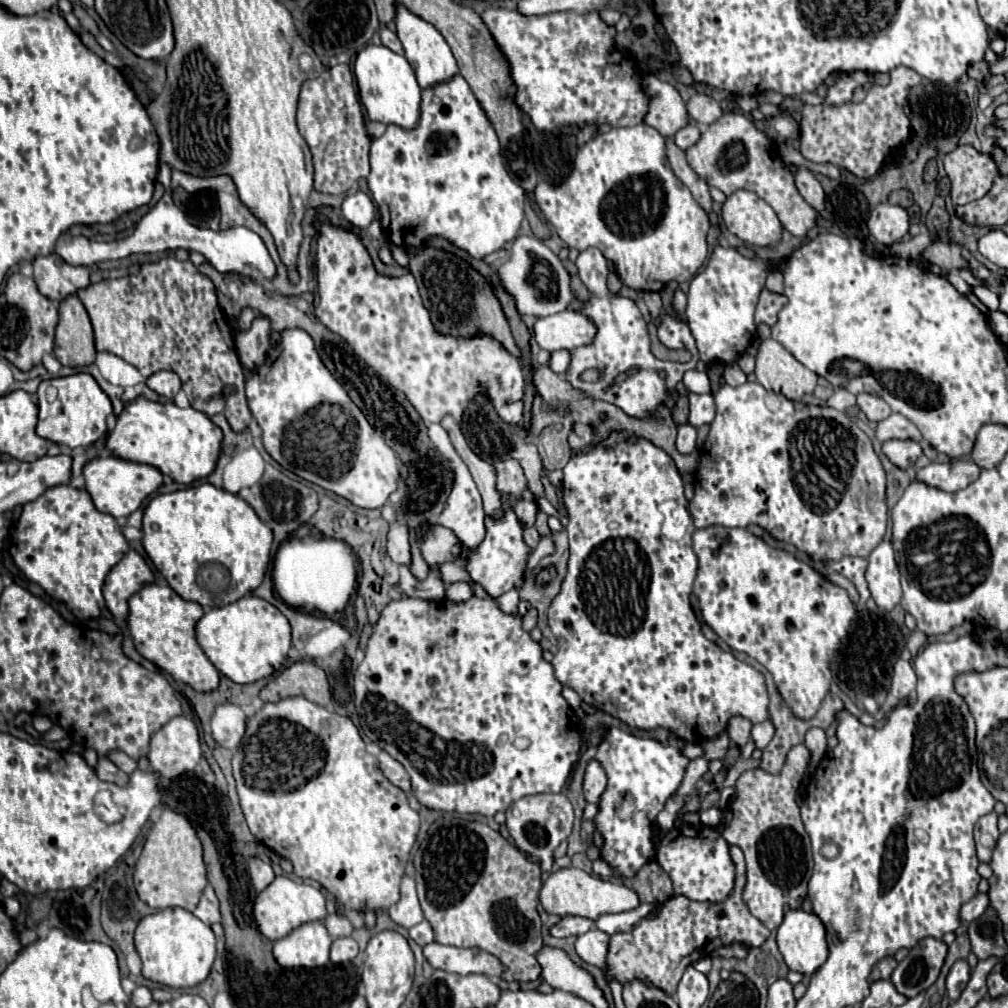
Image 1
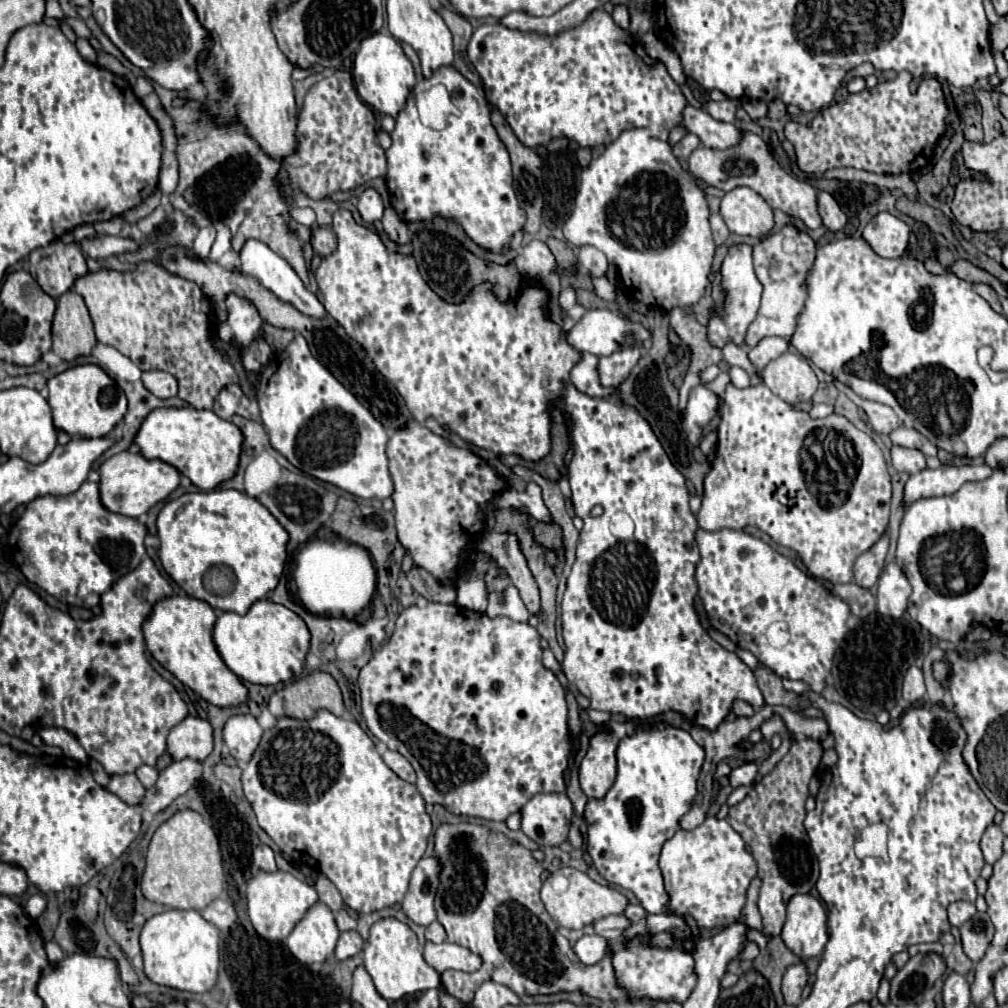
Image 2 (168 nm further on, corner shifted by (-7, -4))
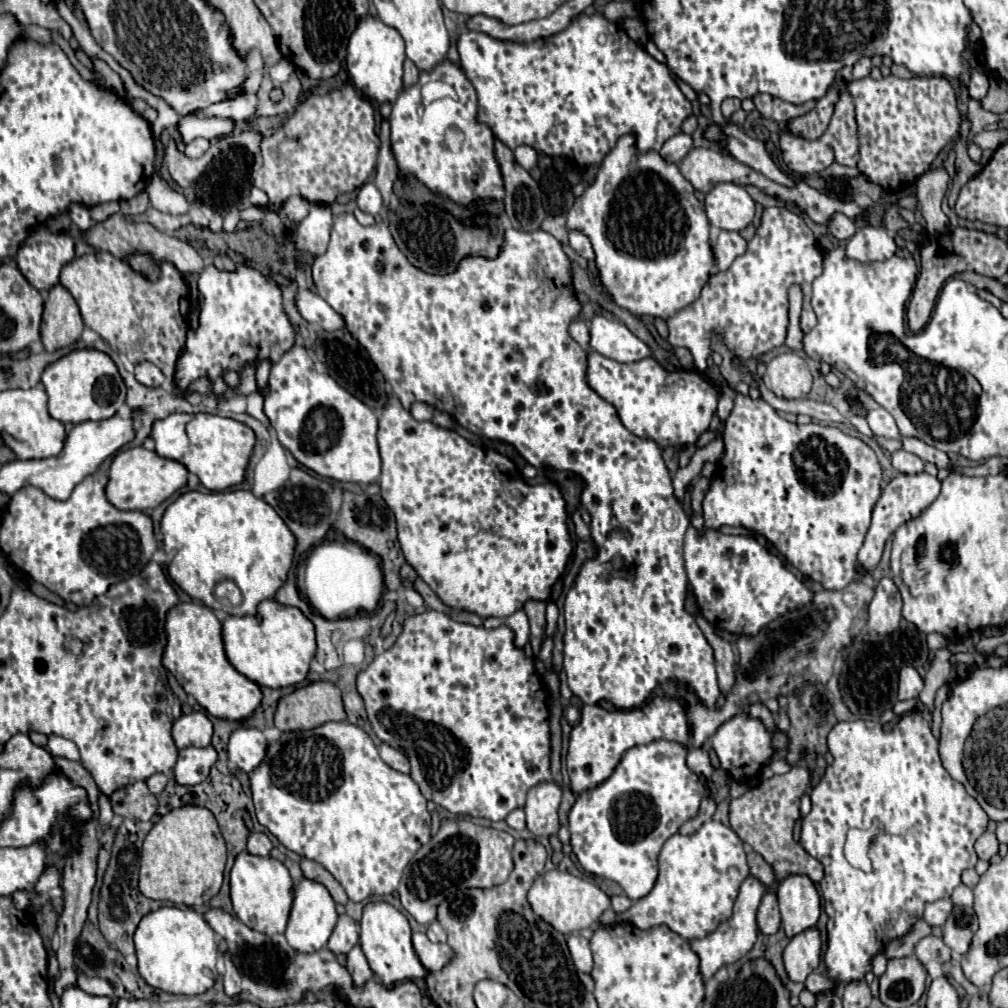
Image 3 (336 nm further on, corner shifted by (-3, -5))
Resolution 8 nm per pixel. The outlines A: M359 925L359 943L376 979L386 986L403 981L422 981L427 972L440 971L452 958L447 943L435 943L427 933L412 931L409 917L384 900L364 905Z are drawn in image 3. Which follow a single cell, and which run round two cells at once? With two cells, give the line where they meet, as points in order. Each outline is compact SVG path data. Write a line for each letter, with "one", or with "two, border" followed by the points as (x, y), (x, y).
A: two, border (413, 931), (410, 937), (413, 951), (419, 963), (427, 971)

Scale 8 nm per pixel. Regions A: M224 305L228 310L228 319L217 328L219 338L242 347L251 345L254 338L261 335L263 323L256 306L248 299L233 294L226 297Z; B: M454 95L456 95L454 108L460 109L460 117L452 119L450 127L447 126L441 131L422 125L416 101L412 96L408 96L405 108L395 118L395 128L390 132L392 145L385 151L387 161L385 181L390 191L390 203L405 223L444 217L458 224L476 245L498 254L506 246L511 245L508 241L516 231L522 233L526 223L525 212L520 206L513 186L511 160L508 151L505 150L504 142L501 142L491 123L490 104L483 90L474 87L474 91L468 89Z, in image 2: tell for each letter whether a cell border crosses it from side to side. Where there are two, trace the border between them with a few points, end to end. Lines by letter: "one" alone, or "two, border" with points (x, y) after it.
A: one
B: one

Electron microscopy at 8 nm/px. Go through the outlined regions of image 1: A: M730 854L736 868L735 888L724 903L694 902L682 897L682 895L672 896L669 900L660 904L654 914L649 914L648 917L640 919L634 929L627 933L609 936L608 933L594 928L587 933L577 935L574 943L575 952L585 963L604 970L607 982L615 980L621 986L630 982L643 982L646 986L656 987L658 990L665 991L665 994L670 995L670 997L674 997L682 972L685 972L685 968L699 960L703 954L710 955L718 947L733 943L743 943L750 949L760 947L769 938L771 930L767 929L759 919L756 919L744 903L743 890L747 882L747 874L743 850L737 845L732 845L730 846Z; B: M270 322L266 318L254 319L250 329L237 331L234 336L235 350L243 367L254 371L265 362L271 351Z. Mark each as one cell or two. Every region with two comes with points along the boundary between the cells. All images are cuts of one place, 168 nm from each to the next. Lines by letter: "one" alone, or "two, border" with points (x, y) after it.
A: two, border (610, 936), (605, 955), (604, 970)
B: one

